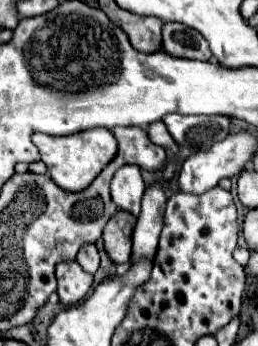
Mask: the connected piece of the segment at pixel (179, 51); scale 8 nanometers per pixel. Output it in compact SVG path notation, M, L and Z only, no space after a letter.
M165 23L163 25L163 51L173 57L209 61L211 49L203 35L183 23Z

